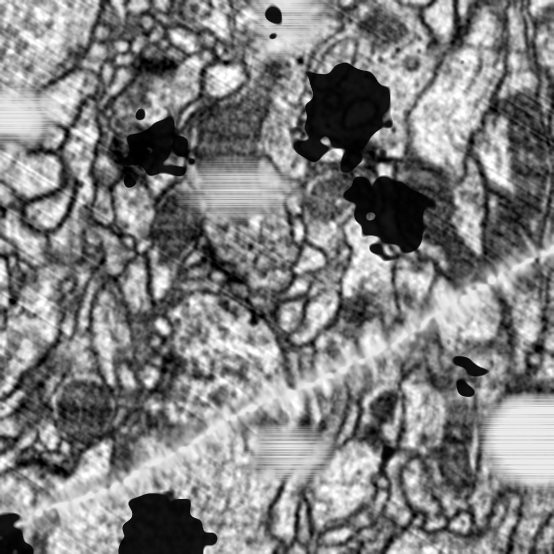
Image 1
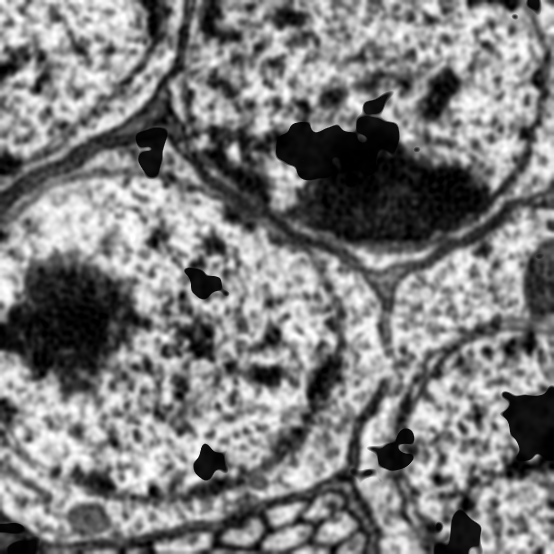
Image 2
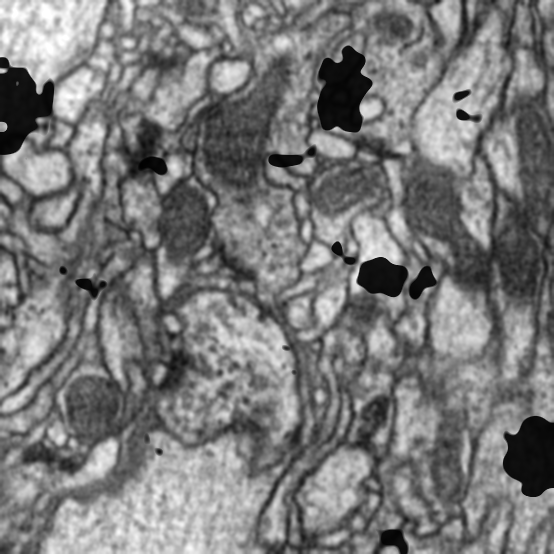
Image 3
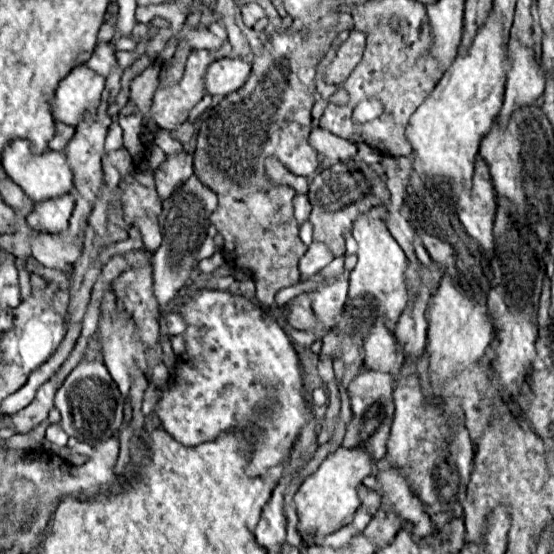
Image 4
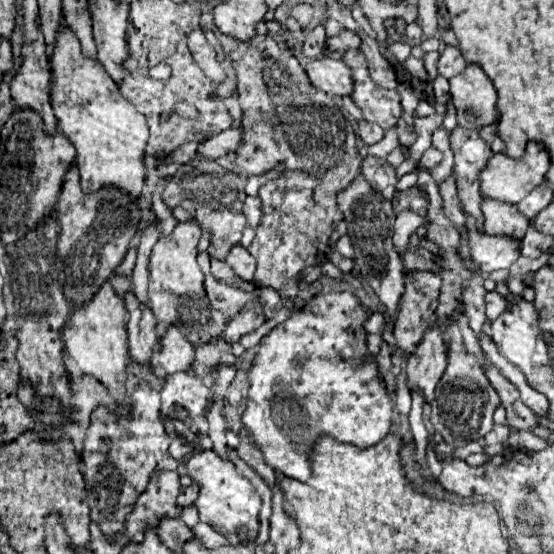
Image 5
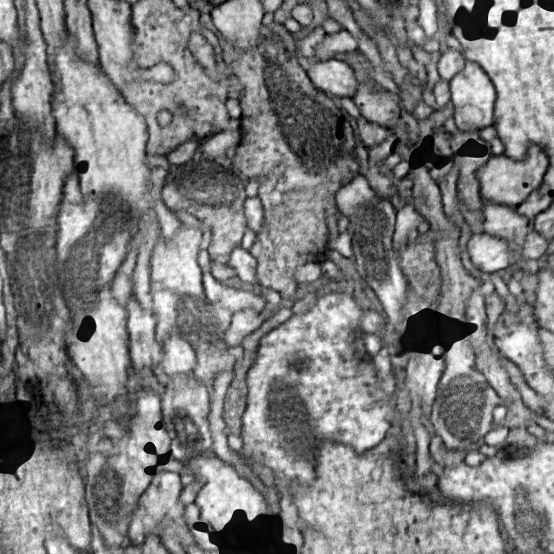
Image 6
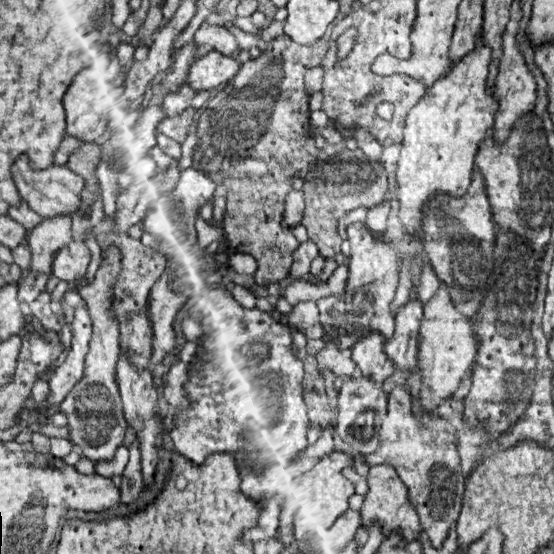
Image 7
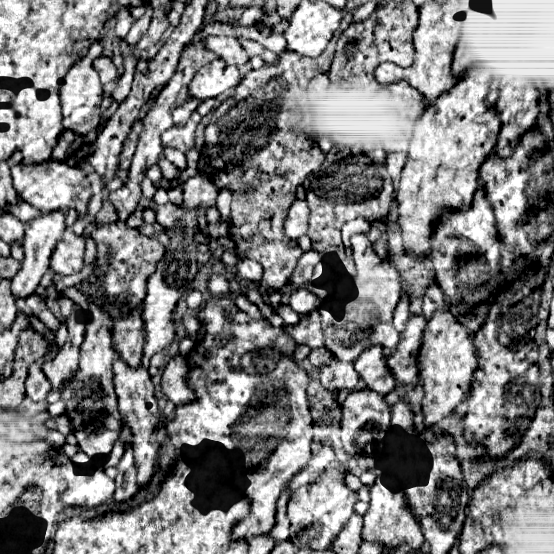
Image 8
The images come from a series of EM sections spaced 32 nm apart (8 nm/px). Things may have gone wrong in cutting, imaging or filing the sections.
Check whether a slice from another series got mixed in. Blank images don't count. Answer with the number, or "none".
2

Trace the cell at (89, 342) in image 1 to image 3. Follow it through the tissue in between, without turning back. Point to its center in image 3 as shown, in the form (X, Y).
(88, 345)

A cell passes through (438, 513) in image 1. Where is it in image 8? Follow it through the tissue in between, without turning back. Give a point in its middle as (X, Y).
(388, 522)

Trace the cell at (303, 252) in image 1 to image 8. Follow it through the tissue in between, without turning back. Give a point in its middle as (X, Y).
(306, 267)

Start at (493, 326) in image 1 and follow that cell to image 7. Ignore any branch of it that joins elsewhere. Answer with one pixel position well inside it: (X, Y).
(447, 346)

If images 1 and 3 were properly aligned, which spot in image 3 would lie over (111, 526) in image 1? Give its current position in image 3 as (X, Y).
(103, 530)

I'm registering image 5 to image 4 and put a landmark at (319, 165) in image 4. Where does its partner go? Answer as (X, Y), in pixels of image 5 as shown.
(234, 165)

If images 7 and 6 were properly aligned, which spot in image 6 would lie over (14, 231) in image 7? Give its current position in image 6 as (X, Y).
(543, 223)

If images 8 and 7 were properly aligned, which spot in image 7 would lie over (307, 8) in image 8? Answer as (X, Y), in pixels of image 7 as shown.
(303, 0)

